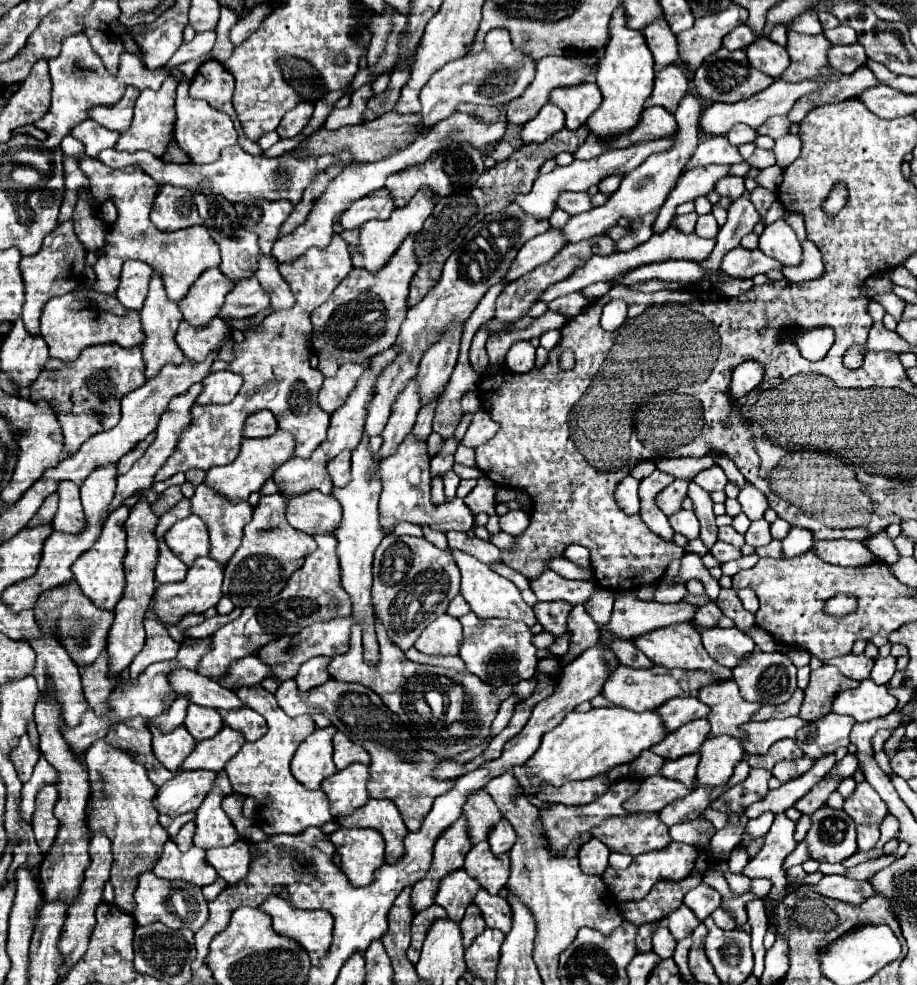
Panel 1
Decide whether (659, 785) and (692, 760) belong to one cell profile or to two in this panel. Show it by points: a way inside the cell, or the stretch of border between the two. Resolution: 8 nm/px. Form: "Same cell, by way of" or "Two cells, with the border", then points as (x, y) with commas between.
Two cells, with the border (660, 774), (668, 776), (670, 779), (680, 780), (682, 781), (682, 783), (689, 785), (691, 785), (695, 780), (697, 780)

